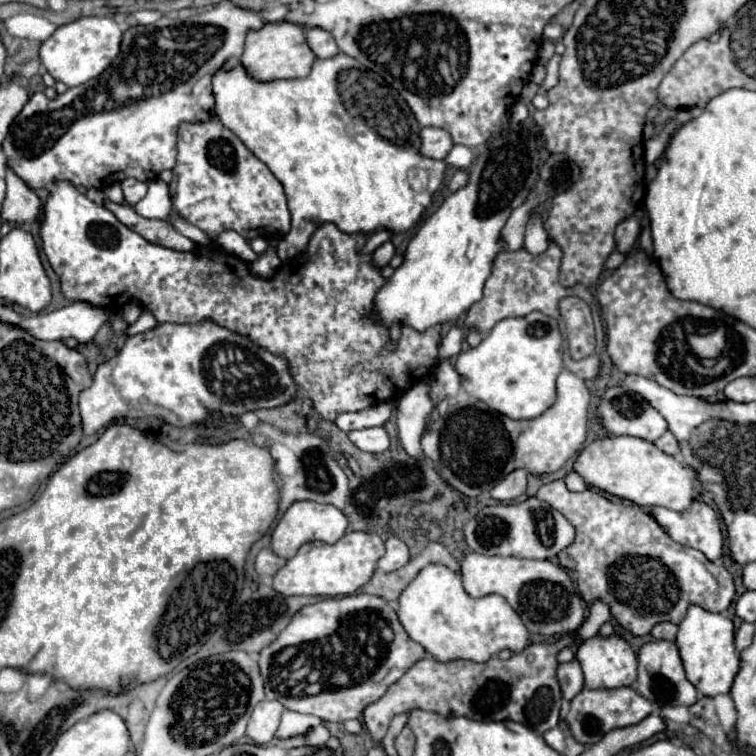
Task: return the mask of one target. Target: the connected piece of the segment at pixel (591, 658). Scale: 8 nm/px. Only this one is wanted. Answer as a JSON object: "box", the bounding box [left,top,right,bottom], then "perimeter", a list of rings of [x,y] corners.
{"box":[575,633,637,689],"perimeter":[[[617,633],[609,637],[595,635],[591,639],[581,641],[575,659],[581,663],[587,689],[617,689],[617,687],[631,685],[637,679],[637,655],[633,647],[625,641],[625,637]]]}

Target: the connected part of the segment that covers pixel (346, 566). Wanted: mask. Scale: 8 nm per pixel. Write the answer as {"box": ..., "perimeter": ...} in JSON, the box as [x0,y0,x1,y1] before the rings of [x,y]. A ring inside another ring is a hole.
{"box":[273,531,385,595],"perimeter":[[[365,531],[347,533],[335,545],[307,543],[273,577],[273,589],[281,595],[351,595],[359,587],[367,585],[367,581],[371,581],[375,565],[379,557],[383,557],[383,549],[385,541],[379,535]]]}

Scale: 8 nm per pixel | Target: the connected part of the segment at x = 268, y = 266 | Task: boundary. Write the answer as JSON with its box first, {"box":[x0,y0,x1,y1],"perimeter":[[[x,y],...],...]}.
{"box":[249,251,281,277],"perimeter":[[[267,251],[261,253],[261,257],[257,261],[249,263],[251,271],[259,277],[271,277],[279,265],[281,265],[281,259],[277,257],[277,253],[267,253]]]}

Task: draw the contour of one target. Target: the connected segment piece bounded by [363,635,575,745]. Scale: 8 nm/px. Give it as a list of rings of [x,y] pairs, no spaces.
[[[565,635],[561,641],[557,641],[553,645],[549,645],[549,643],[527,645],[523,651],[513,653],[513,657],[507,661],[503,661],[499,657],[491,657],[485,663],[473,663],[473,661],[439,663],[431,655],[425,655],[415,665],[411,665],[411,669],[407,669],[407,673],[399,681],[395,681],[379,701],[375,701],[363,709],[363,725],[375,745],[383,743],[383,737],[385,737],[393,717],[413,711],[413,709],[433,711],[443,717],[467,717],[467,719],[475,719],[475,721],[517,721],[517,723],[523,723],[529,729],[537,731],[539,735],[543,735],[545,731],[557,727],[561,699],[563,699],[559,681],[555,675],[555,671],[557,671],[555,657],[557,657],[559,649],[567,647],[573,641],[575,641],[575,635]]]

